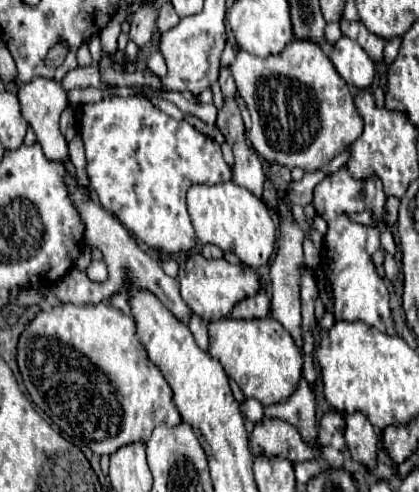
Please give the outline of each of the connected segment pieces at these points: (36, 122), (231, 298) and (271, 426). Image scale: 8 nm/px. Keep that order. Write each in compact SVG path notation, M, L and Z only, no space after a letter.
M36 77L36 79L32 79L32 83L20 83L18 81L16 83L16 95L18 95L18 101L20 101L22 117L26 119L26 123L34 131L36 141L42 147L46 159L66 165L66 161L68 161L68 141L64 139L64 135L60 133L60 127L58 127L58 117L68 105L66 91L52 79Z
M188 255L180 263L180 295L184 303L192 309L194 315L214 321L214 319L224 319L230 315L232 307L240 303L246 297L254 297L262 289L262 277L258 271L250 269L248 265L232 265L226 263L224 259L214 259L208 261L202 255Z
M264 417L256 423L250 435L250 449L254 457L282 457L290 463L302 463L320 457L320 447L310 447L302 441L296 427L282 419Z

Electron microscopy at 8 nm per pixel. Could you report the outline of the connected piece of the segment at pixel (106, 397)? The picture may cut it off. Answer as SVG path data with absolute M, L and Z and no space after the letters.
M62 303L50 313L38 313L20 337L18 367L32 401L60 427L62 435L78 447L88 445L98 455L112 455L128 443L146 443L152 429L160 423L180 423L178 409L172 403L172 389L138 341L134 319L110 303Z

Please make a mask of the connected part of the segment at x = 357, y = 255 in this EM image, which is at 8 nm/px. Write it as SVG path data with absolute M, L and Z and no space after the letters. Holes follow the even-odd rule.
M342 167L336 175L326 177L322 183L318 183L314 190L314 202L317 213L324 217L328 223L326 233L326 269L328 277L332 281L334 291L334 319L336 321L364 321L366 325L384 331L394 333L394 321L390 315L390 297L388 289L382 281L382 277L376 273L372 265L372 253L380 249L380 231L386 229L382 225L382 213L384 213L384 201L386 195L382 191L382 185L378 179L368 179L366 183L358 183L356 179L350 179L346 167ZM364 205L370 207L378 217L378 227L368 229L360 223L350 221L348 215L364 211Z

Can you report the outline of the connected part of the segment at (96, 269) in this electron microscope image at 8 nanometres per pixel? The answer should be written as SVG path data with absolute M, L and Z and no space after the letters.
M92 261L90 267L86 269L86 273L88 273L88 277L90 277L92 281L104 281L104 279L108 277L106 263L104 263L104 261Z

